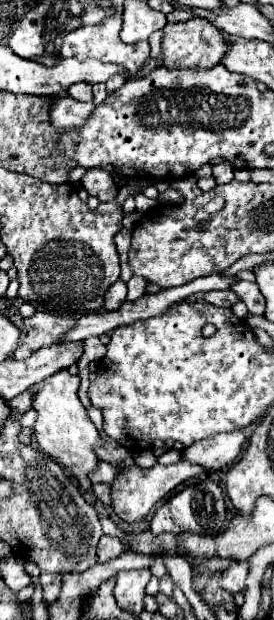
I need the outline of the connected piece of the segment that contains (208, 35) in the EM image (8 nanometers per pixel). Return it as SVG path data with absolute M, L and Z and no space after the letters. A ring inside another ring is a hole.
M190 19L186 23L174 23L164 27L162 37L162 65L164 67L188 67L188 69L210 69L218 65L226 51L226 43L218 29L204 19Z

